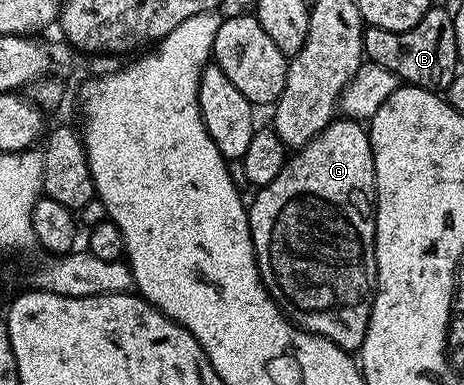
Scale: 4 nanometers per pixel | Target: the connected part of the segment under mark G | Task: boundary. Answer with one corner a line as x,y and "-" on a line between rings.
336,119
328,123
308,145
294,150
281,167
273,183
258,190
255,202
250,202
247,218
251,228
251,238
255,248
255,262
259,264
259,274
269,295
279,304
279,309
293,324
307,333
316,333
337,347
348,351
358,351
367,334
367,324
371,314
371,298
375,292
375,168
373,167
373,147
370,132
360,122
350,119

